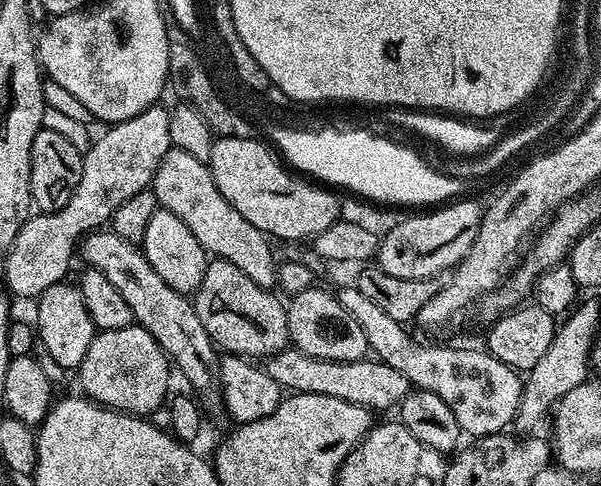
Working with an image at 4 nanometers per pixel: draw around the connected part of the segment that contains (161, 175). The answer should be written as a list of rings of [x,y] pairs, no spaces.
[[[172,148],[165,160],[161,160],[150,189],[155,191],[160,207],[173,212],[177,220],[182,220],[185,228],[197,236],[197,244],[201,244],[208,255],[237,264],[237,268],[241,268],[253,284],[266,290],[271,290],[278,283],[280,263],[275,262],[276,251],[275,254],[271,251],[272,239],[253,228],[253,224],[249,224],[249,220],[245,220],[245,216],[241,216],[241,212],[237,212],[225,196],[221,196],[208,163],[197,160],[197,156],[189,156],[189,152]]]

